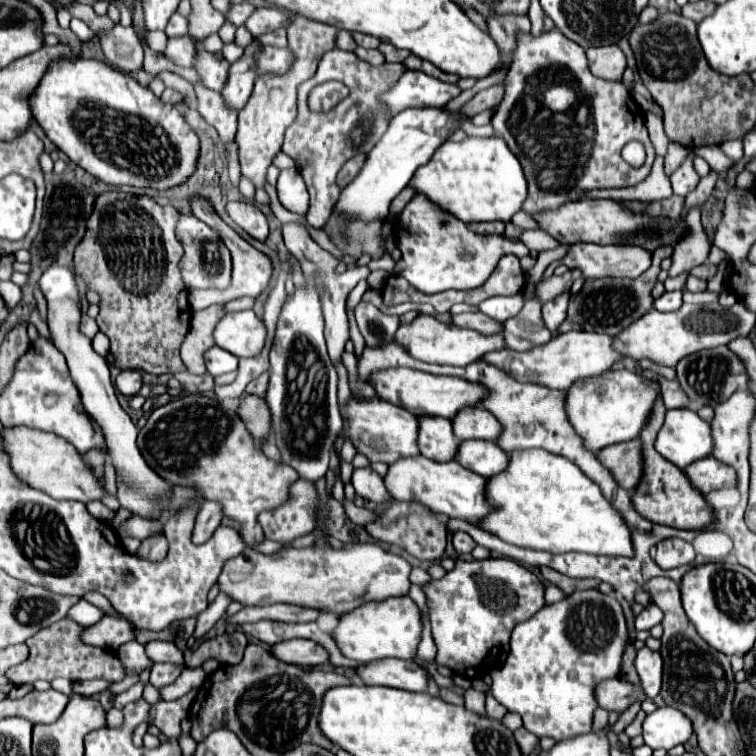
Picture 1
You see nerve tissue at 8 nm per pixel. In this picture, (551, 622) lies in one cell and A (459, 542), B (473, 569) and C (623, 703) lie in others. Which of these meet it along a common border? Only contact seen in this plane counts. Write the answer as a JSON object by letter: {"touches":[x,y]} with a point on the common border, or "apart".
{"A":"apart","B":{"touches":[523,621]},"C":{"touches":[595,685]}}

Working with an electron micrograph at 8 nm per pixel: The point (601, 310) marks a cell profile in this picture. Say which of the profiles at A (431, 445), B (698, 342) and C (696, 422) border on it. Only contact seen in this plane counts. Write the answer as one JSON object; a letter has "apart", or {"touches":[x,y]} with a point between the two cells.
{"A":"apart","B":{"touches":[632,322]},"C":"apart"}

